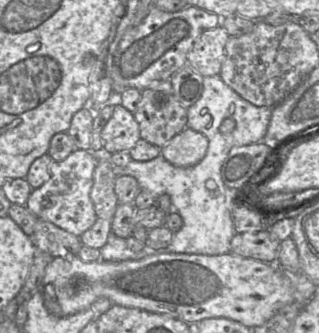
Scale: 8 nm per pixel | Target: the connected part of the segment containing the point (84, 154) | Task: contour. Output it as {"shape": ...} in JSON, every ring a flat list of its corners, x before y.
{"shape":[[75,149,62,161,52,161,50,178,31,191,25,206,37,218,49,221,59,228,80,237,96,221,96,213,90,198,93,173,97,159,90,150]]}

